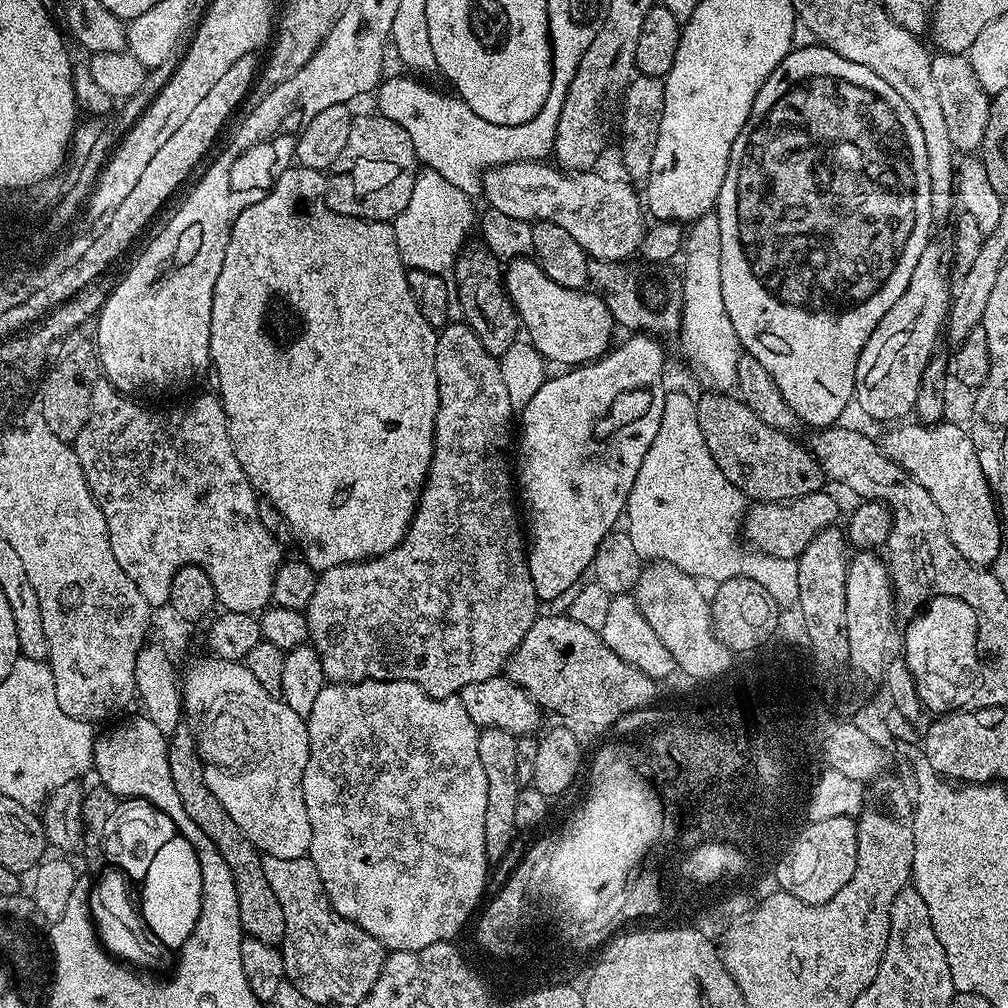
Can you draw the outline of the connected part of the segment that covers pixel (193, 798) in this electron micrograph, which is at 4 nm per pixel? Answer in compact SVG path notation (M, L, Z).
M181 726L173 736L168 737L168 761L170 778L174 778L174 790L178 790L182 806L186 806L186 814L190 814L190 818L194 818L198 826L202 826L202 834L206 834L206 838L210 838L210 842L218 846L218 854L222 854L222 858L226 858L226 864L230 866L238 890L240 924L245 933L264 943L279 945L286 934L286 914L283 913L282 902L278 900L274 890L270 888L270 882L266 880L264 856L254 846L254 842L250 842L250 838L242 834L238 822L234 822L234 818L226 814L222 802L214 798L214 790L206 786L198 736L191 727Z

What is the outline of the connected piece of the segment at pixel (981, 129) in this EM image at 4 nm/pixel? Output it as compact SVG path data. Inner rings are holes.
M936 54L932 56L934 87L938 90L938 103L946 118L946 130L950 130L950 142L960 154L972 154L984 143L990 96L982 90L974 70L964 54Z

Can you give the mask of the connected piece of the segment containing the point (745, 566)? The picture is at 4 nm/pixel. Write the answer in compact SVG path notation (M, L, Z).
M669 391L662 406L662 426L658 426L658 438L654 438L650 450L646 452L642 470L638 470L638 478L628 495L626 531L641 561L669 564L700 582L750 578L758 582L758 586L766 586L777 604L795 605L799 598L797 561L774 558L742 543L742 525L749 507L748 497L738 490L738 486L734 486L734 482L730 482L730 478L726 478L726 474L722 474L722 470L718 470L718 462L714 462L710 449L706 447L702 426L698 426L696 400L684 392Z

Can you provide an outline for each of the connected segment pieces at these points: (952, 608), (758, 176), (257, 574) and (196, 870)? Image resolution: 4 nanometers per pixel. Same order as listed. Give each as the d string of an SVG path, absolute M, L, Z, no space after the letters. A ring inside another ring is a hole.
M933 592L912 609L904 624L903 659L911 672L923 709L934 716L961 711L980 692L980 611L956 593Z
M797 47L789 52L787 58L772 71L770 78L764 83L759 99L763 103L764 100L768 104L773 103L772 109L761 118L760 125L752 133L747 133L748 144L741 143L733 151L728 170L734 179L724 181L724 191L720 194L715 211L718 214L718 230L722 238L722 302L726 302L726 314L734 326L734 334L738 334L741 349L756 358L769 371L781 391L782 398L789 404L799 423L804 426L809 424L812 430L819 430L835 425L839 421L836 419L847 410L848 403L853 403L858 358L870 334L874 334L878 322L886 318L886 310L890 310L890 306L894 306L894 302L898 302L898 298L906 294L906 286L910 286L910 277L914 275L914 266L918 266L922 250L926 250L926 246L933 239L934 213L926 142L922 138L918 118L914 118L914 110L910 110L910 106L902 102L898 90L894 90L894 86L889 86L883 78L878 78L874 70L866 70L866 66L858 66L858 62L850 62L850 58L842 58L842 54L829 48L815 47ZM834 220L848 220L848 236L902 236L902 260L806 260L806 240L818 240L818 228L834 228Z
M102 378L94 386L86 426L82 426L82 434L78 434L78 438L74 441L76 457L86 474L86 482L90 486L92 497L96 499L106 518L106 526L110 534L110 550L114 550L114 558L118 558L118 566L122 566L122 570L128 575L130 582L134 582L134 586L138 586L142 598L146 598L146 602L156 610L160 610L163 604L165 606L171 601L174 576L180 567L187 564L197 564L204 568L206 574L210 576L210 581L214 584L216 599L223 611L256 614L269 607L274 590L274 580L286 553L280 549L280 544L276 541L279 540L277 533L266 530L266 526L262 526L262 518L258 518L258 506L256 505L258 493L246 478L246 474L234 454L234 446L228 429L228 415L223 404L220 403L219 395L196 396L189 404L180 404L177 408L160 408L157 412L152 408L147 408L144 404L139 404L136 400L139 399L120 392L111 381Z
M177 834L165 843L155 855L140 887L141 916L148 928L167 948L182 948L193 933L201 914L201 863L198 862L197 851L190 840Z

